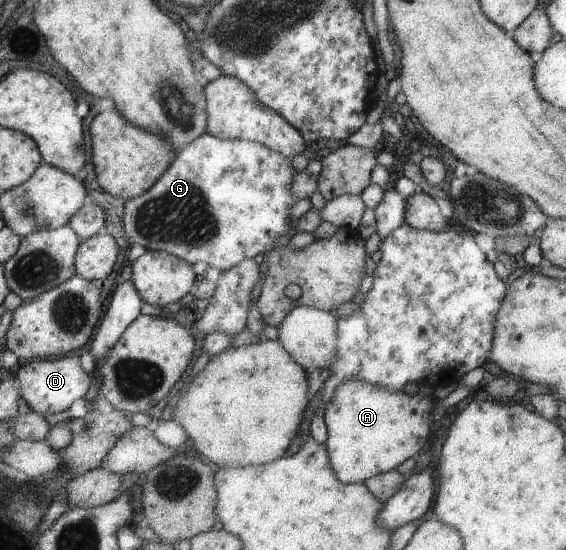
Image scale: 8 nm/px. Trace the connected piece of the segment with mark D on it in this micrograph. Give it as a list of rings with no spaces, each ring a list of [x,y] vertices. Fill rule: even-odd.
[[[64,356],[61,359],[33,360],[17,373],[20,380],[21,395],[33,411],[45,415],[69,409],[77,399],[87,395],[91,387],[91,374],[85,371],[80,358]]]

